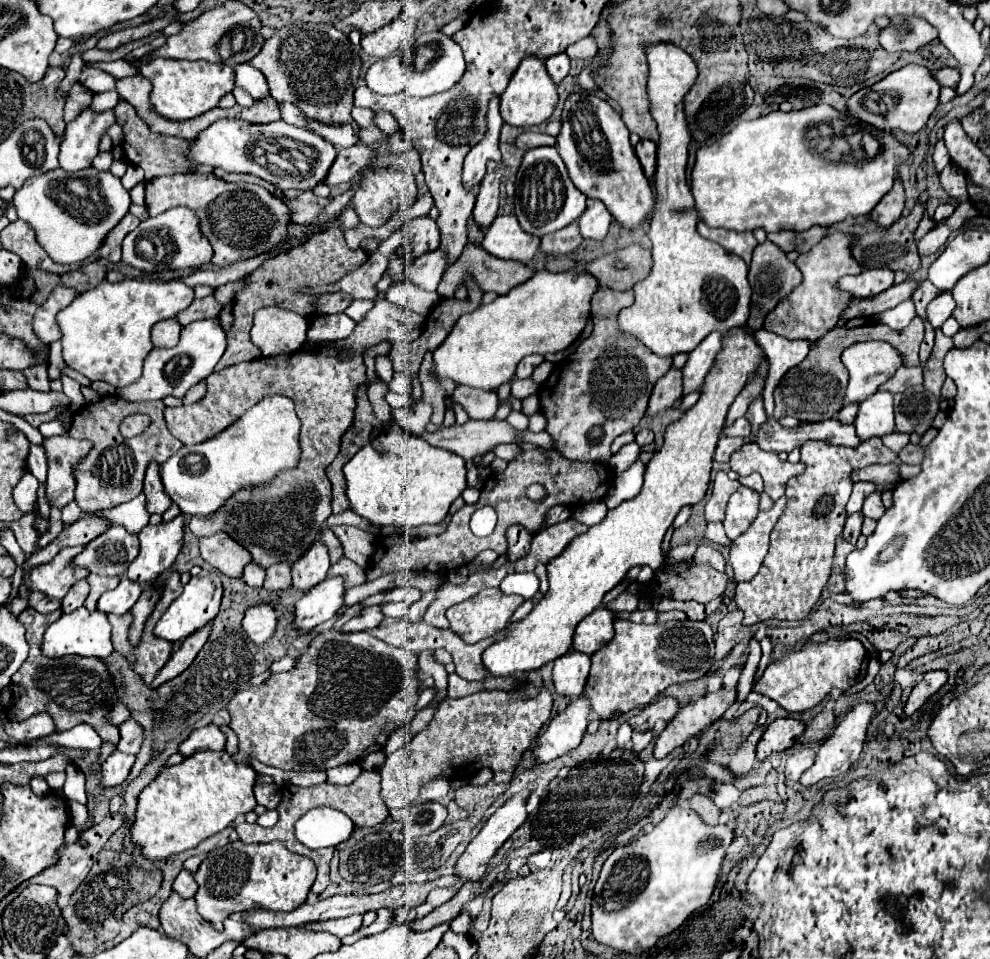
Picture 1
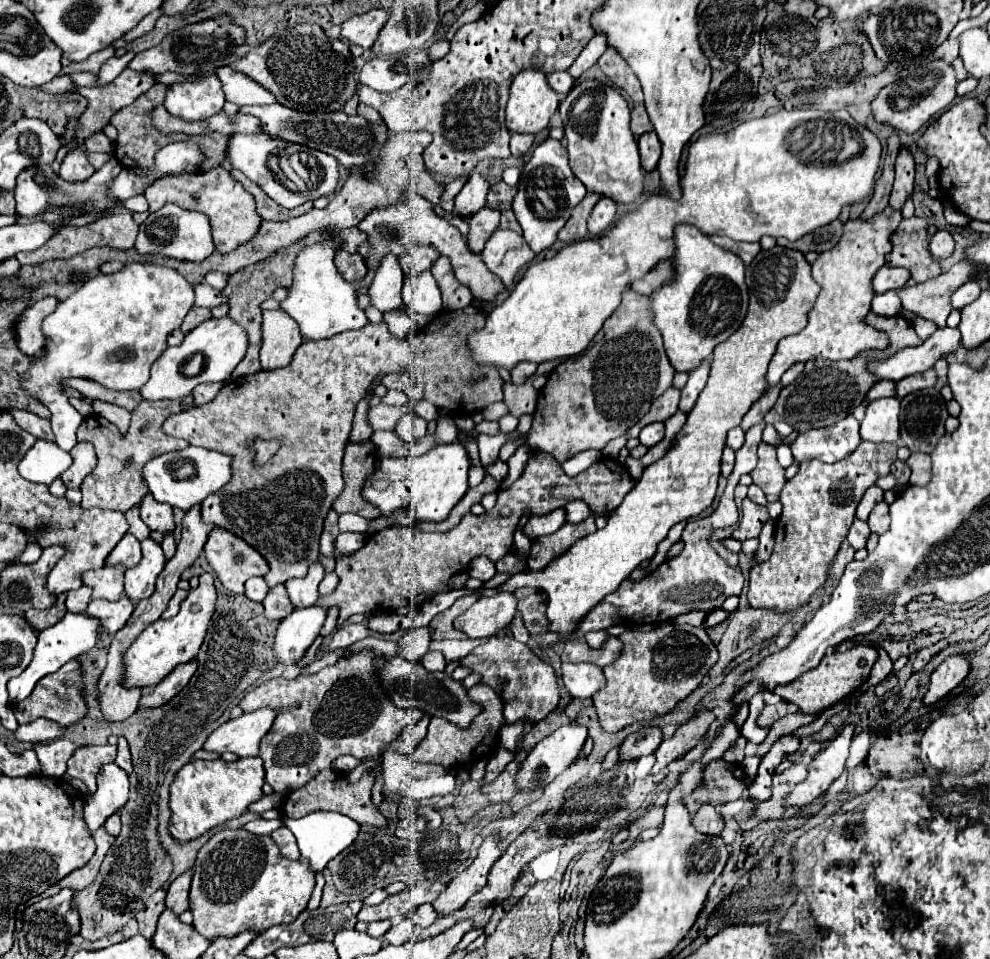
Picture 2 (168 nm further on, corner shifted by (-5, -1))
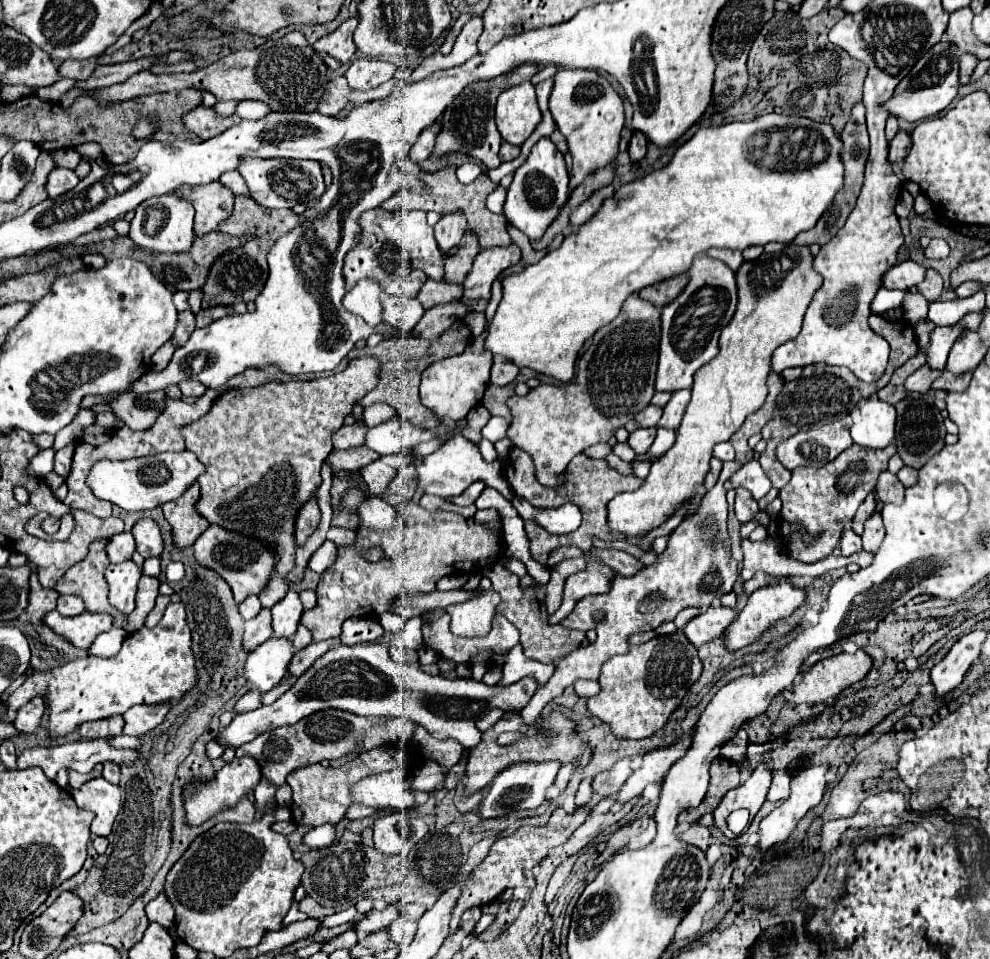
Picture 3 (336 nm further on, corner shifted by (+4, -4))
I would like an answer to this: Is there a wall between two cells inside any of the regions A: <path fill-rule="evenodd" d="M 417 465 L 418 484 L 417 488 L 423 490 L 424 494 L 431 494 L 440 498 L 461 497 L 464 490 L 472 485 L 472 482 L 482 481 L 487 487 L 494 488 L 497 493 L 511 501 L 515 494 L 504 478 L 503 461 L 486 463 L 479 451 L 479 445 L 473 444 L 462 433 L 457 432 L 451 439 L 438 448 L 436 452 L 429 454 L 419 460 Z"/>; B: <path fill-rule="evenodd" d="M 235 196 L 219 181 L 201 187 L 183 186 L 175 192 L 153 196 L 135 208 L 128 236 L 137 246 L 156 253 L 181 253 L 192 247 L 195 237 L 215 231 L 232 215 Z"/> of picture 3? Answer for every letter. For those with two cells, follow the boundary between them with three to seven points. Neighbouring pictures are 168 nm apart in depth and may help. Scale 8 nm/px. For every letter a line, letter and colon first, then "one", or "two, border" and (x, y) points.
A: one
B: two, border (176, 192), (186, 199), (194, 210), (192, 231), (195, 236)

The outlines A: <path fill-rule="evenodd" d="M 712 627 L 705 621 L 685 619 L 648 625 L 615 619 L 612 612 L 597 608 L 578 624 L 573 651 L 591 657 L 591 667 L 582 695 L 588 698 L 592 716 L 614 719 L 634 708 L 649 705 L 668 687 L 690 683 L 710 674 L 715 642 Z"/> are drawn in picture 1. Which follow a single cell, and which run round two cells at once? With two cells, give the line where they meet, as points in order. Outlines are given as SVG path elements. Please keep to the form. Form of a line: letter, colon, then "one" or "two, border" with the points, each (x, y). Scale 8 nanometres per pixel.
A: two, border (615, 619), (612, 622), (613, 636), (611, 639), (590, 656)

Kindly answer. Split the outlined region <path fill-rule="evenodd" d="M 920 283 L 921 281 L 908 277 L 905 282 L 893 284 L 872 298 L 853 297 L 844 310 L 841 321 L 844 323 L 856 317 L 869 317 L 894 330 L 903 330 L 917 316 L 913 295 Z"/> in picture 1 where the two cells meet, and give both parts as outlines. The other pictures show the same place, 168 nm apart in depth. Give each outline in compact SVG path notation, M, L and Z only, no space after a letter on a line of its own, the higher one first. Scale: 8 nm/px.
M908 277L907 280L900 284L893 284L885 292L880 292L872 298L856 298L853 297L850 305L844 310L841 316L841 321L844 323L856 317L875 318L881 312L888 311L902 302L913 299L915 290L918 288L921 281Z
M913 299L906 300L873 318L874 322L885 324L894 330L903 330L917 316Z

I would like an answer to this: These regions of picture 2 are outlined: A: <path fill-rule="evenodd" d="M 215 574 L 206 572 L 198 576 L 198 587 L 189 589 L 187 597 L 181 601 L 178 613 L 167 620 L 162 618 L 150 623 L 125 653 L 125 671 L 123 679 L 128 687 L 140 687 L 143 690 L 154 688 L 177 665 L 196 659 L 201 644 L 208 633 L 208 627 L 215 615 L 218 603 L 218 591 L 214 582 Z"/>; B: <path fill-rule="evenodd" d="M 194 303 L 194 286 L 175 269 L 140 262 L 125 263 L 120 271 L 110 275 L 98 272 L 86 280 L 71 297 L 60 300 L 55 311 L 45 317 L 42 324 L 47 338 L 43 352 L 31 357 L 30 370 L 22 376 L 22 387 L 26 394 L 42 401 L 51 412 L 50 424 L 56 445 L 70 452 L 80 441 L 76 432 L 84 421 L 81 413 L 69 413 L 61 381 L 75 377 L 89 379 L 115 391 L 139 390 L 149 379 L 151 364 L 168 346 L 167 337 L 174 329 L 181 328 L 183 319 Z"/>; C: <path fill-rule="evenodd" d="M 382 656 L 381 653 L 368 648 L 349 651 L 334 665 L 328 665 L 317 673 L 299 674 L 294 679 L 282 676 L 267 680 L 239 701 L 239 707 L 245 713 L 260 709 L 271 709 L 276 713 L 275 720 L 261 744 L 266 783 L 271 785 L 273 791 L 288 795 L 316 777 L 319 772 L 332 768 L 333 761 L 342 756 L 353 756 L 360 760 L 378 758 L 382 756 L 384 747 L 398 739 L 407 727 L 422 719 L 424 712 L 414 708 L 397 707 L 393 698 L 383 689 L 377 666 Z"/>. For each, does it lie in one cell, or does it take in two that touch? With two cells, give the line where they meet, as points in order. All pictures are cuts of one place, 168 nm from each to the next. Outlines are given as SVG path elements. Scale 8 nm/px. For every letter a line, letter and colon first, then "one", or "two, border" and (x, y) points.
A: one
B: one
C: one

